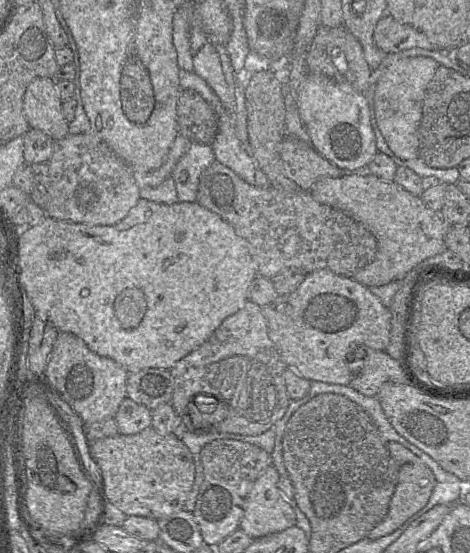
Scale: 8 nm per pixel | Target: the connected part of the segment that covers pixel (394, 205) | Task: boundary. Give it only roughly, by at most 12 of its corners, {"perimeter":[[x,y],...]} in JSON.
{"perimeter":[[367,171],[320,179],[309,193],[376,238],[352,277],[403,279],[447,249],[440,212]]}

